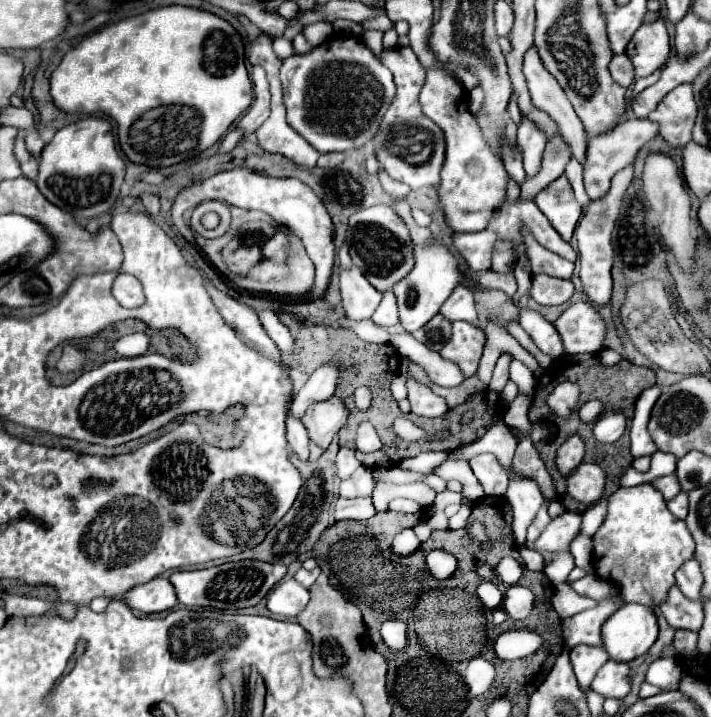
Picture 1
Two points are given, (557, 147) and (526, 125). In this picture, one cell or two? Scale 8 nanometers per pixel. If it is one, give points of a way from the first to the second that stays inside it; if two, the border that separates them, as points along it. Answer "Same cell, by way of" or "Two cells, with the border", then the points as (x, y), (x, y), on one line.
Two cells, with the border (526, 175), (531, 177), (538, 172), (548, 139)

